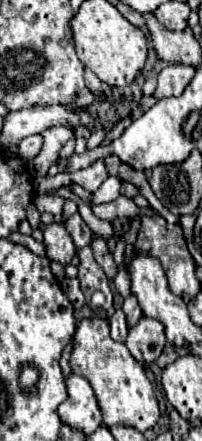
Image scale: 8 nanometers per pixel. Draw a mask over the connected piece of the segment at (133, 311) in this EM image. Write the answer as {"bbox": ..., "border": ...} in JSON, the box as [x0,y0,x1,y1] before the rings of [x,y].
{"bbox":[123,294,143,328],"border":[[[133,294],[125,298],[125,302],[123,302],[123,312],[125,312],[125,316],[127,316],[129,328],[133,328],[133,326],[139,322],[139,318],[143,316],[143,312],[141,312],[141,308],[139,308],[139,304],[137,304],[137,298],[135,298]]]}

